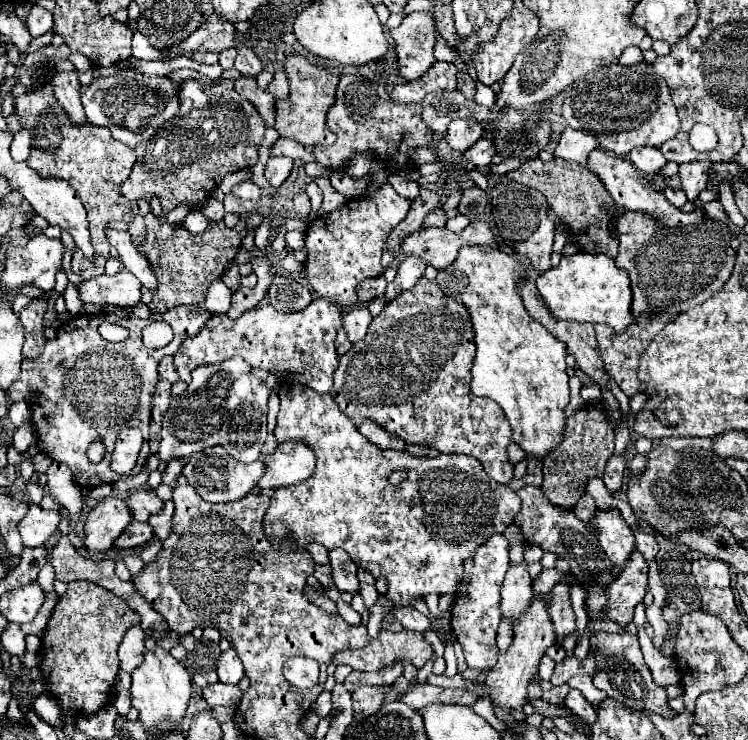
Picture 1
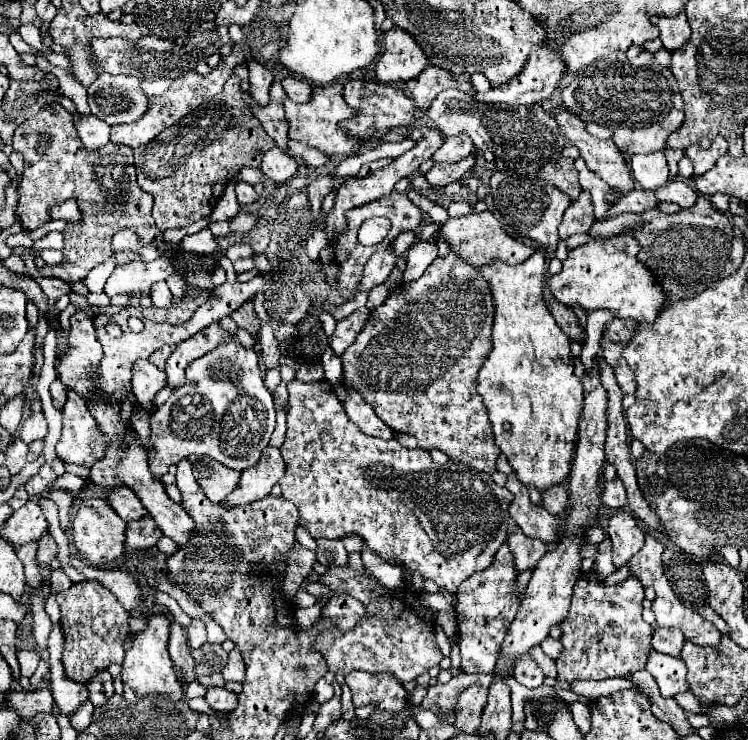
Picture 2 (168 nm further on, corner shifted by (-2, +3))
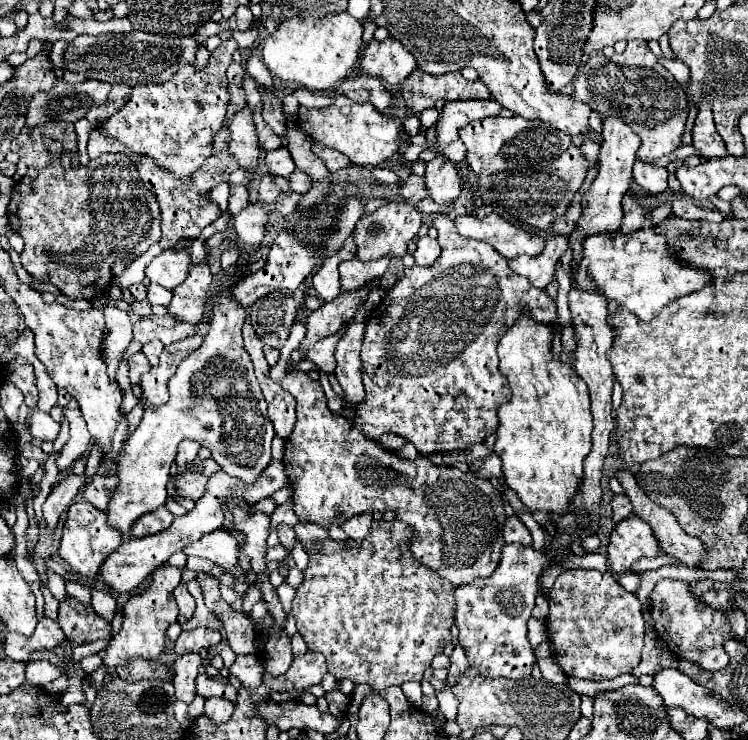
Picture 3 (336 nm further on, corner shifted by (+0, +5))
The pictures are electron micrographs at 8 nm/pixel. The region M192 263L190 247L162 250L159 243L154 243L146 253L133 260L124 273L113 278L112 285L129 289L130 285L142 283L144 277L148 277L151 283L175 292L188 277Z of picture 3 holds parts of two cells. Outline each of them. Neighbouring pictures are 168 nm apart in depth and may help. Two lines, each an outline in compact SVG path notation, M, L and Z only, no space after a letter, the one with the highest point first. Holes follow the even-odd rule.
M154 243L148 248L146 253L140 255L129 267L126 267L126 270L121 275L113 278L113 284L115 287L120 289L129 289L130 285L135 285L135 283L142 283L142 280L145 277L145 269L148 267L148 264L151 263L154 257L158 256L161 253L162 247L159 243Z
M190 247L165 249L148 264L145 277L148 277L151 283L158 284L167 291L175 292L188 277L192 263Z

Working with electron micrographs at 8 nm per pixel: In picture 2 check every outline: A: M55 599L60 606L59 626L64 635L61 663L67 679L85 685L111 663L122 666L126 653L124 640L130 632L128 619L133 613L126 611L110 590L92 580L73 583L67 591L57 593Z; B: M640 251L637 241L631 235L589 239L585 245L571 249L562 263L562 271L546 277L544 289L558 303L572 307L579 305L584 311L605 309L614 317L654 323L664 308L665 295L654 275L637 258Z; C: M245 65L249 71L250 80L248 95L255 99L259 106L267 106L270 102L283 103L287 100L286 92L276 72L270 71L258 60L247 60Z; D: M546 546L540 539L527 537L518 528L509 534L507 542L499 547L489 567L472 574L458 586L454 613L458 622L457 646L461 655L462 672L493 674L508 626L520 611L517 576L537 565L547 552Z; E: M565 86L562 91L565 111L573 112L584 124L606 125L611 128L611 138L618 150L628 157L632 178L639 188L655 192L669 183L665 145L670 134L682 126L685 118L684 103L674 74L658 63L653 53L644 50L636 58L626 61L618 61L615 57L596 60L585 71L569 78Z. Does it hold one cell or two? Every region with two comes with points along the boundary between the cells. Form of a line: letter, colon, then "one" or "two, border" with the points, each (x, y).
A: one
B: one
C: two, border (277, 76), (268, 88), (268, 97), (271, 101)
D: two, border (507, 542), (514, 572), (517, 575)
E: two, border (664, 150), (634, 153), (628, 157)

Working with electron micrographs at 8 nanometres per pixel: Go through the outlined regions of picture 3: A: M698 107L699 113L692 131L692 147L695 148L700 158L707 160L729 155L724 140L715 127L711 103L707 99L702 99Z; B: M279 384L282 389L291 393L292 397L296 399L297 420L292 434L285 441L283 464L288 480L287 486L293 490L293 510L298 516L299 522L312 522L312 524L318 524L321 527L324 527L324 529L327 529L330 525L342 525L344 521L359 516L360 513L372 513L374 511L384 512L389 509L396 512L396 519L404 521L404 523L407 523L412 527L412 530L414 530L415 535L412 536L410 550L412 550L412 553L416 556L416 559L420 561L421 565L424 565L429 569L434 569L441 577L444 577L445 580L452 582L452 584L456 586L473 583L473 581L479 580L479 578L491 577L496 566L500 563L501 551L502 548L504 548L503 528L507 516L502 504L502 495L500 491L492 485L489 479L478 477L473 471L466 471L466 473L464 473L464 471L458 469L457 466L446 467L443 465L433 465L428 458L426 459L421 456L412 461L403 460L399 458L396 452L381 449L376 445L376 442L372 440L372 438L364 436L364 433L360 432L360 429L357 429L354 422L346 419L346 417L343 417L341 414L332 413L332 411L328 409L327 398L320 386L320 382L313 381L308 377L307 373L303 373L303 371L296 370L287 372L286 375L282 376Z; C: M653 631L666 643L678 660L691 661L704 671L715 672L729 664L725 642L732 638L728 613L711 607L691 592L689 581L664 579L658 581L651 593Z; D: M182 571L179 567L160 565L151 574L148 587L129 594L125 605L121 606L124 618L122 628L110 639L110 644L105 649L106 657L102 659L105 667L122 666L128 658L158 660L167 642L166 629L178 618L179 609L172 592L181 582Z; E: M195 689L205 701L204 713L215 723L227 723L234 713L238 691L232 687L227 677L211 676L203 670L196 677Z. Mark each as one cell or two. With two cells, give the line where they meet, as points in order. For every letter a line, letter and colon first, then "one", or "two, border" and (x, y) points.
A: one
B: one
C: one
D: one
E: two, border (205, 699), (210, 696), (222, 696), (234, 704)

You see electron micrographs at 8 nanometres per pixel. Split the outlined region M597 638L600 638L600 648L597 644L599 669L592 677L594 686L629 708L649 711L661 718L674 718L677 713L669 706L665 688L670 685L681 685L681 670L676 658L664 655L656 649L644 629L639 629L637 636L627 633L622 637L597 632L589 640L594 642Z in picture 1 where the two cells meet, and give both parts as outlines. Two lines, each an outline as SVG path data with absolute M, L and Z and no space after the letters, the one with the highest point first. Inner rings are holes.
M644 629L638 630L637 638L643 658L650 669L654 682L660 689L665 689L670 685L681 685L681 670L676 658L664 655L656 649Z
M597 632L589 640L594 642L597 638L600 638L600 648L597 644L599 669L592 677L594 686L629 708L640 709L643 712L649 711L658 714L661 718L674 718L677 713L670 708L665 689L660 689L654 682L643 658L637 636L627 633L621 637L612 633Z

